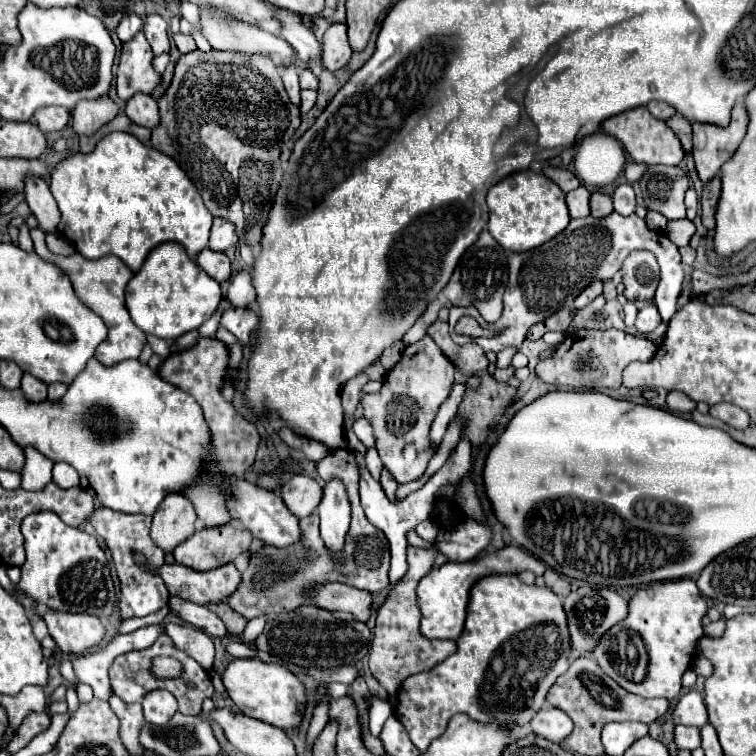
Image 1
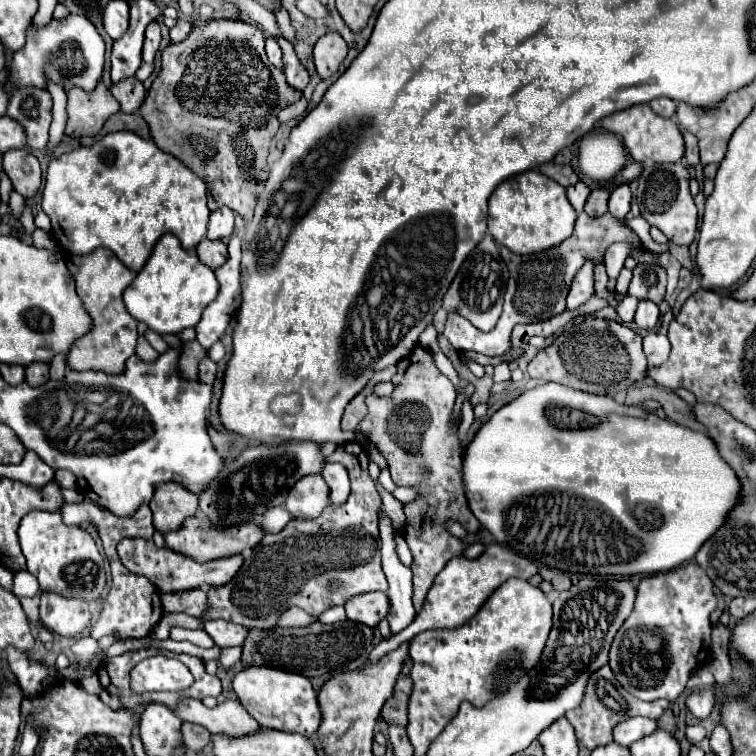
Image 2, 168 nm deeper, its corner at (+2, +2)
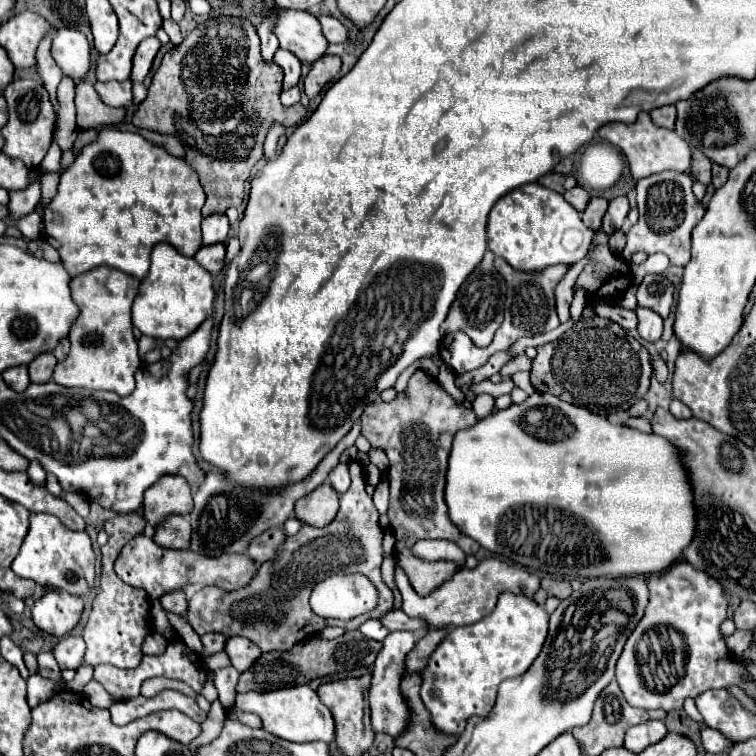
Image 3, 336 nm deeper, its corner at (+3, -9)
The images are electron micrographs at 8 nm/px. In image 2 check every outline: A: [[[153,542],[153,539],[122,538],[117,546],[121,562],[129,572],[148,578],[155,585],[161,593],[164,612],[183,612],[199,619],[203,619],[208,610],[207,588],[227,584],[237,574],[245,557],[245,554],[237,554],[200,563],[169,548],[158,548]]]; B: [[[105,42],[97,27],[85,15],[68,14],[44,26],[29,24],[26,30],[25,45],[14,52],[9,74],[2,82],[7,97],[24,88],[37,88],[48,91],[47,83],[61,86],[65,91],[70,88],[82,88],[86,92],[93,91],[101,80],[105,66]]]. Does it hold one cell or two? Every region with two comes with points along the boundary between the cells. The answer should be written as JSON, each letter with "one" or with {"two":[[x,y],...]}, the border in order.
{"A":{"two":[[206,588],[196,587],[184,591],[161,593]]},"B":"one"}

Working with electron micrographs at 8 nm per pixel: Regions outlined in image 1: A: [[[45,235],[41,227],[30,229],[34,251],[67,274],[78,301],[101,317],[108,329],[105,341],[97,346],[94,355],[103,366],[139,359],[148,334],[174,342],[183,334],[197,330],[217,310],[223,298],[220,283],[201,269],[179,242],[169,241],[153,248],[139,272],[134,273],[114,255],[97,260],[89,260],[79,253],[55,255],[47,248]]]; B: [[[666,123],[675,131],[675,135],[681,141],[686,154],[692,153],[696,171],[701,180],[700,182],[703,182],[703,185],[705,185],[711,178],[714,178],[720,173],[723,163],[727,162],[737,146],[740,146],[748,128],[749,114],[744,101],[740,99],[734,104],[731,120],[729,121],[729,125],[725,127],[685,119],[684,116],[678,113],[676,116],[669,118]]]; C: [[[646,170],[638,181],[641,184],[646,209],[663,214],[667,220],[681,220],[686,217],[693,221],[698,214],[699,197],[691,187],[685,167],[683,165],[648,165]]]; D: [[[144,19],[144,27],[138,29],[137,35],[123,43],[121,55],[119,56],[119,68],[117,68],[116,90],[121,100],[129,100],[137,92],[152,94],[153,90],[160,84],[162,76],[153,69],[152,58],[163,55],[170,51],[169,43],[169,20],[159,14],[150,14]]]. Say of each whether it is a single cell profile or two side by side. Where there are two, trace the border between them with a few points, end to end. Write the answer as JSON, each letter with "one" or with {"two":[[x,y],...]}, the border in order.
{"A":{"two":[[134,273],[124,290],[124,304],[131,321],[145,335]]},"B":{"two":[[691,120],[689,123],[692,152]]},"C":{"two":[[690,186],[685,191],[683,197],[686,216]]},"D":{"two":[[144,27],[143,33],[154,55]]}}

